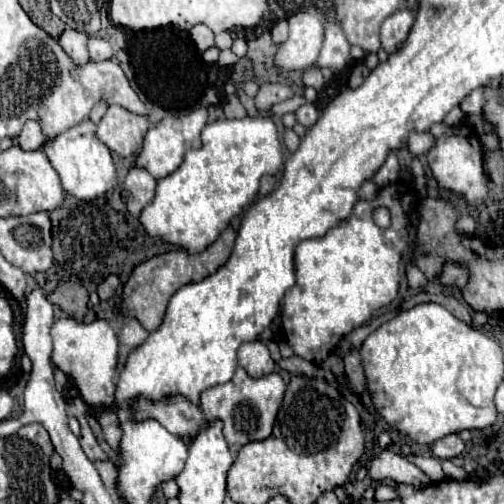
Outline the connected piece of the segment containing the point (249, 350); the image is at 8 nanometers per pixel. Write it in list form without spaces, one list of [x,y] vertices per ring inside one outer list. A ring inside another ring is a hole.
[[[248,342],[238,348],[238,364],[252,376],[262,378],[274,372],[274,360],[268,354],[268,348],[260,342]]]

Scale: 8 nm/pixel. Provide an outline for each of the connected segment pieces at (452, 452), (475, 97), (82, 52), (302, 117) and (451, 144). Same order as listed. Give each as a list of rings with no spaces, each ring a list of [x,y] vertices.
[[[448,434],[448,436],[434,442],[432,454],[438,456],[440,460],[448,460],[448,458],[460,456],[464,452],[464,448],[466,446],[464,446],[464,442],[462,442],[462,438],[458,434]]]
[[[476,88],[470,96],[466,96],[460,104],[466,114],[480,114],[484,110],[484,88]]]
[[[66,28],[64,34],[60,36],[60,46],[80,66],[90,60],[88,58],[88,36],[82,34],[82,32],[76,32],[76,30]]]
[[[304,104],[304,106],[300,106],[294,114],[296,114],[298,122],[300,122],[302,126],[306,126],[306,128],[310,128],[310,126],[316,122],[316,118],[318,118],[318,110],[316,110],[314,104]]]
[[[442,134],[436,138],[434,146],[428,150],[428,166],[438,180],[438,184],[446,190],[452,190],[456,194],[462,194],[470,204],[482,202],[488,196],[486,188],[486,176],[484,176],[484,160],[482,160],[482,150],[476,148],[470,138],[462,134]]]

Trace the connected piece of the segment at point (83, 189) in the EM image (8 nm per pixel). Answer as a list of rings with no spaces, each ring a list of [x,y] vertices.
[[[84,120],[68,128],[64,134],[58,134],[56,138],[48,138],[42,150],[58,172],[62,188],[78,200],[92,200],[116,184],[116,166],[112,154],[108,146],[98,140],[96,124],[92,120]]]

